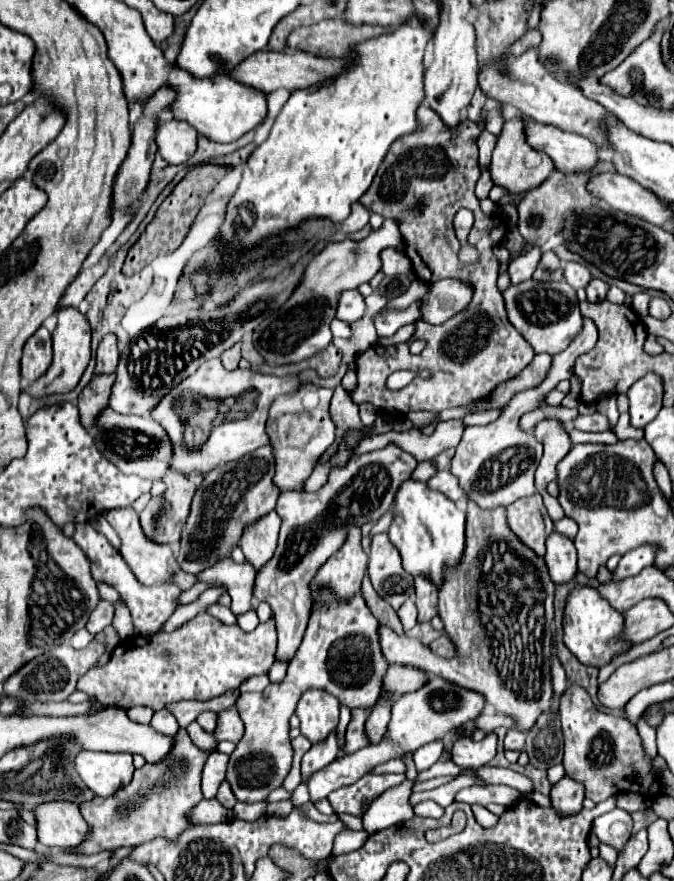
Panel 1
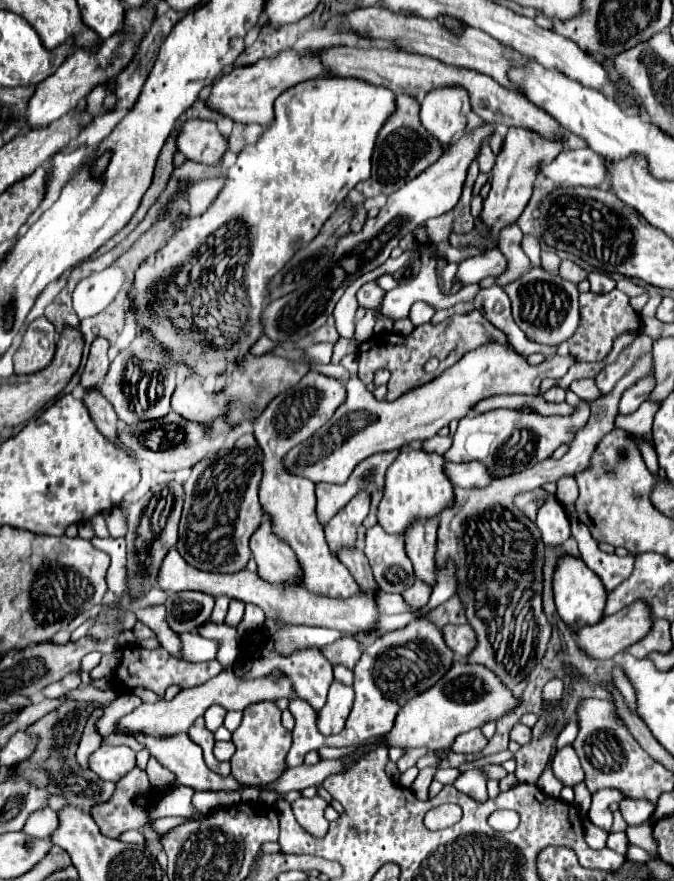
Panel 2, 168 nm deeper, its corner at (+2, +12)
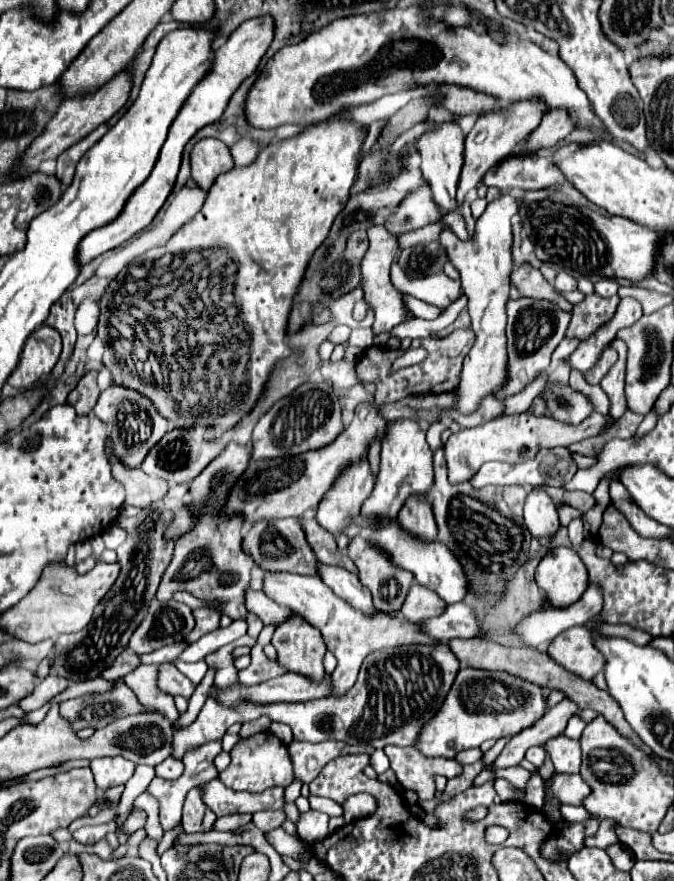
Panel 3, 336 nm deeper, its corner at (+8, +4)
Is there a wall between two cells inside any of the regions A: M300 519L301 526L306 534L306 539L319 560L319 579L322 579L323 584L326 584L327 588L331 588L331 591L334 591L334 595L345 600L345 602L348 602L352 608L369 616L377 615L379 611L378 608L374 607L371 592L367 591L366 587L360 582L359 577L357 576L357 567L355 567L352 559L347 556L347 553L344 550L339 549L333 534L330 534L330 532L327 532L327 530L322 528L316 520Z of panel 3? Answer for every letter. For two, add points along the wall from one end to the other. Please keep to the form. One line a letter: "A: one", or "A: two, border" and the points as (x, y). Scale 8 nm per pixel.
A: two, border (319, 563), (343, 567), (357, 574)

